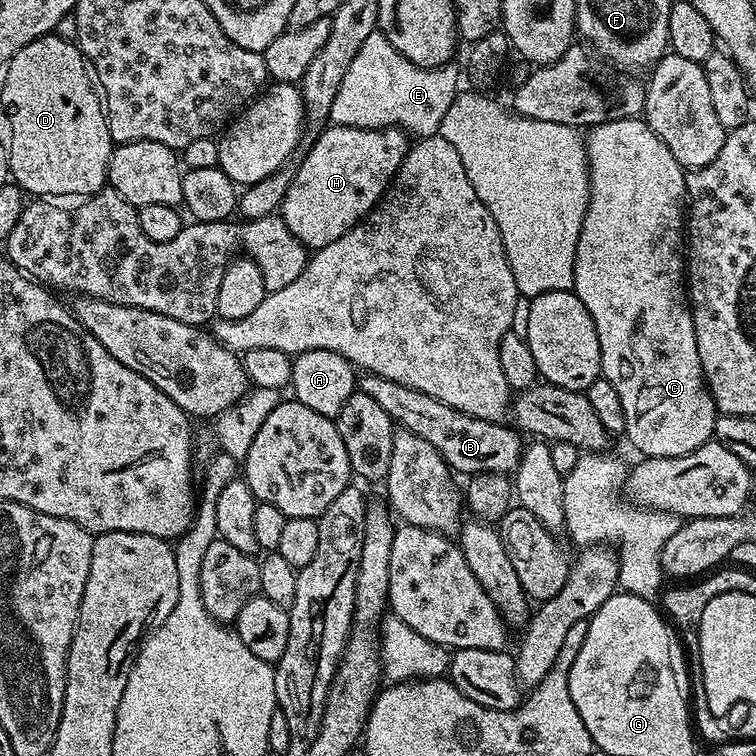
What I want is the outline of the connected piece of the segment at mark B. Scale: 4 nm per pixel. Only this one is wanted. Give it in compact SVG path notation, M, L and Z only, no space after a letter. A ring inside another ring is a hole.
M364 374L359 377L358 388L359 391L370 394L370 398L374 398L374 402L378 402L378 406L382 406L382 410L386 410L386 414L401 429L414 433L423 441L430 442L453 473L515 473L522 451L521 433L515 427L507 428L507 423L504 422L483 420L474 418L470 414L462 414L454 410L454 406L446 406L430 398L430 394L422 394L398 382L390 382L390 378Z

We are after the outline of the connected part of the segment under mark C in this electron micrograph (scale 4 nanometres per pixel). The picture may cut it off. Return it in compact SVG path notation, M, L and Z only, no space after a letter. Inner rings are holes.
M643 119L611 120L598 124L586 132L586 147L588 150L588 185L590 198L586 218L582 222L582 234L578 238L578 250L574 262L574 291L577 298L590 310L590 318L594 318L594 330L598 330L598 346L600 347L600 370L603 379L618 390L618 398L622 398L622 410L626 414L624 432L628 440L641 453L641 457L657 456L658 458L674 458L682 454L690 454L698 450L698 446L709 443L716 430L718 415L712 393L704 380L702 362L698 358L698 342L694 334L692 310L686 287L686 193L684 190L685 169L681 168L674 154L666 150L666 142L650 130Z

